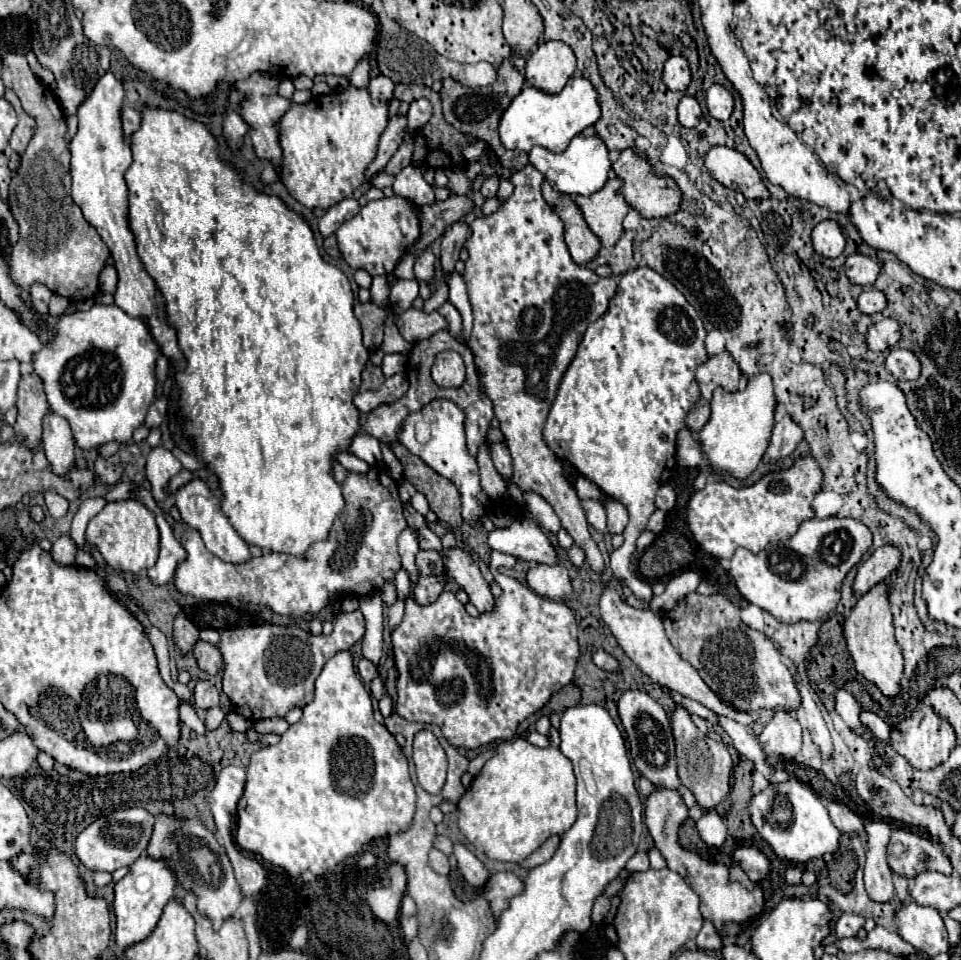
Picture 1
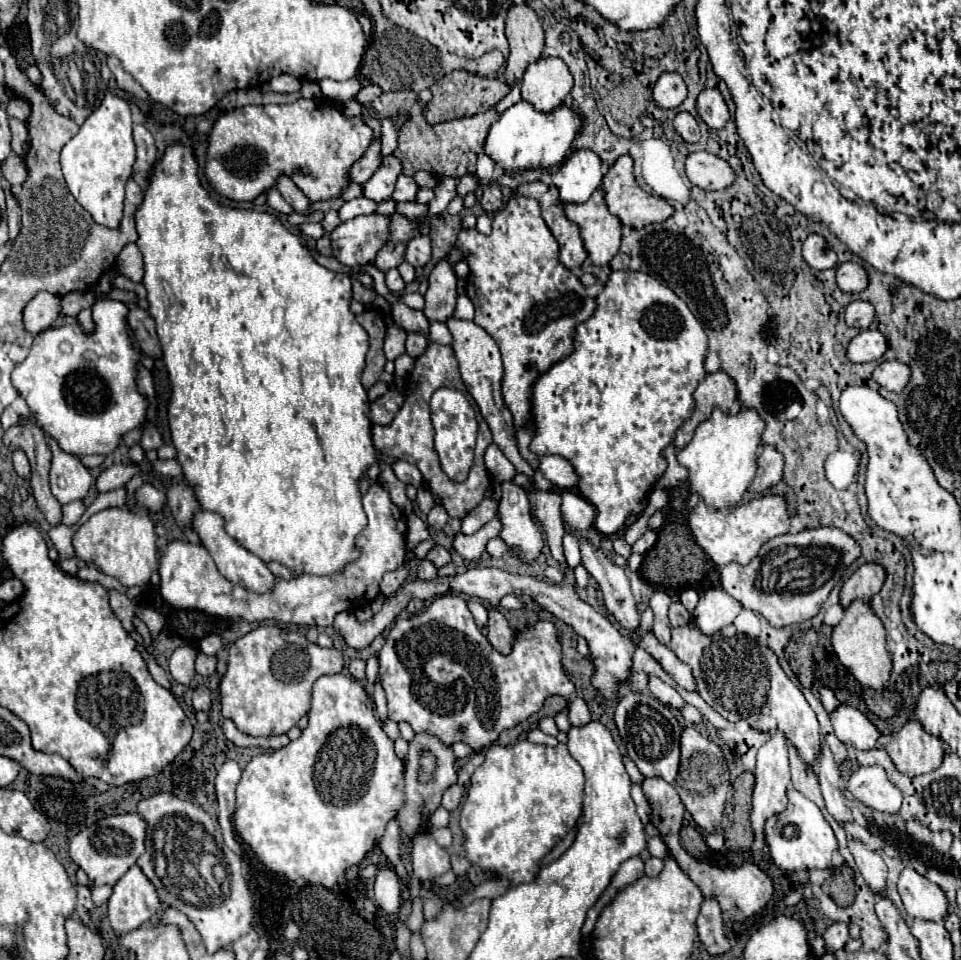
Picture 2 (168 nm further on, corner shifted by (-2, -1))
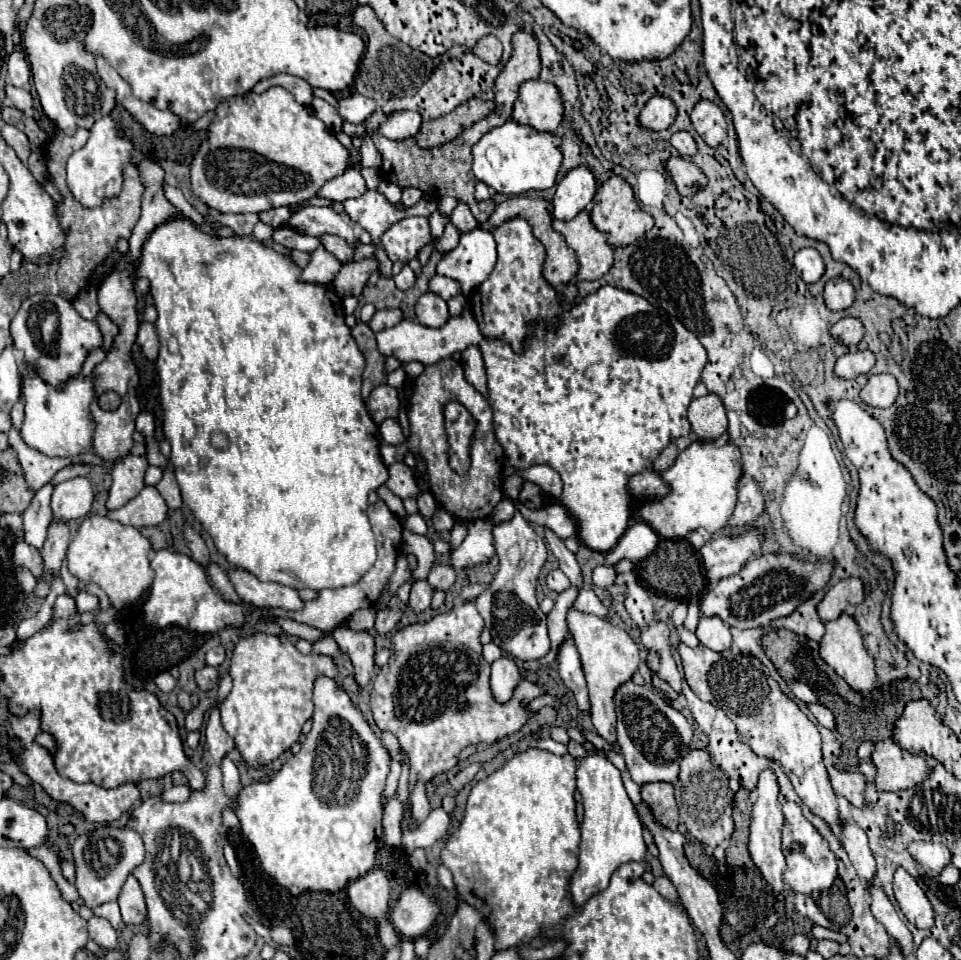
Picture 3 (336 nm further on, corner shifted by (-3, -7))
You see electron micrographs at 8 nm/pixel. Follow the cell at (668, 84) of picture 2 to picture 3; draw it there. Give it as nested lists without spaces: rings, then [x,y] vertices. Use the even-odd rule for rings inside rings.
[[[652,96],[646,102],[646,106],[638,118],[644,128],[664,130],[676,120],[676,114],[678,114],[678,108],[676,108],[674,100],[670,100],[666,96]]]

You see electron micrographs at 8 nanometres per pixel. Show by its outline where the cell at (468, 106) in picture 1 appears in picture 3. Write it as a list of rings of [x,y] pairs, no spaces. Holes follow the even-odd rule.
[[[470,98],[436,120],[422,120],[416,140],[422,148],[434,148],[448,140],[454,140],[464,128],[486,118],[494,110],[494,106],[496,104],[492,100]]]

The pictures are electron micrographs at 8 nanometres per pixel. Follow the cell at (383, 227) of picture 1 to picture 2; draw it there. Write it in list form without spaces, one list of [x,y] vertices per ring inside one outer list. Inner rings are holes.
[[[381,214],[341,222],[329,234],[333,256],[351,268],[373,262],[377,250],[387,242],[387,226],[389,218]]]

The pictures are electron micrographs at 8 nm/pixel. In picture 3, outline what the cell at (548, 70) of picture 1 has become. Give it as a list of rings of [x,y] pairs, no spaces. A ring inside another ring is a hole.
[[[526,80],[520,86],[512,120],[528,124],[538,132],[556,132],[562,122],[562,114],[564,102],[556,84],[544,80]]]

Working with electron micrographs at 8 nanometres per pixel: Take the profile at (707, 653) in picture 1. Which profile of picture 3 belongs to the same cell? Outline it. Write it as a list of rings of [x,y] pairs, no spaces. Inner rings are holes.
[[[680,642],[678,652],[684,666],[684,678],[696,696],[714,706],[720,706],[758,756],[780,762],[802,802],[816,816],[824,818],[832,828],[834,824],[838,828],[838,802],[822,760],[820,732],[798,708],[798,704],[780,690],[778,682],[770,676],[770,670],[756,656],[732,656],[730,652],[714,652],[702,644],[698,648],[688,648]]]

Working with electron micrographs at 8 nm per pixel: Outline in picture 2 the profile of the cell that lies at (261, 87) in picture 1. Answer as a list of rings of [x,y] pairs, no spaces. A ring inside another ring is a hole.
[[[281,176],[279,178],[279,184],[277,184],[277,190],[281,192],[281,196],[293,206],[293,210],[297,214],[311,214],[311,200],[287,178],[287,176]]]

